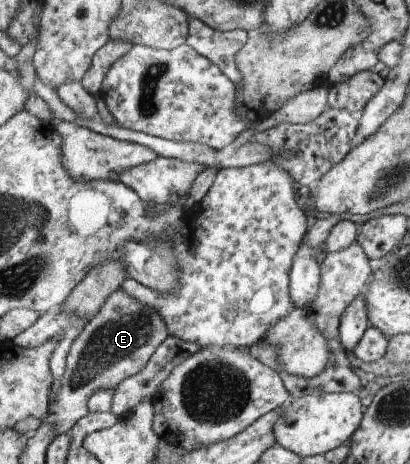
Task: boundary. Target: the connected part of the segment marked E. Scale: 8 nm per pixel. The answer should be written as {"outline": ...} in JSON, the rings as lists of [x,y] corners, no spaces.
{"outline":[[[125,290],[113,292],[105,307],[91,319],[69,352],[61,388],[57,396],[50,400],[46,420],[55,426],[56,434],[68,433],[81,418],[87,416],[89,400],[101,388],[117,389],[125,380],[142,372],[169,336],[168,325],[157,308],[144,306],[141,300],[135,300]]]}

